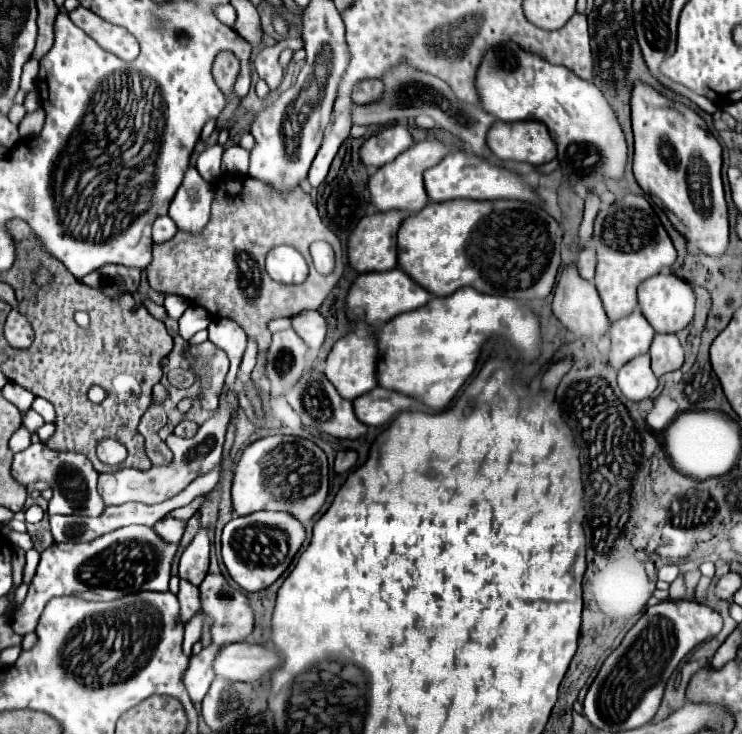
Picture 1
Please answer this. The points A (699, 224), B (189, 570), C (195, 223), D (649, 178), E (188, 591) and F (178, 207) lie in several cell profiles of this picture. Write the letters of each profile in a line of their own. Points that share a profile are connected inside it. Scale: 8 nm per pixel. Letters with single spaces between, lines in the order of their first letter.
A D
B
C F
E

